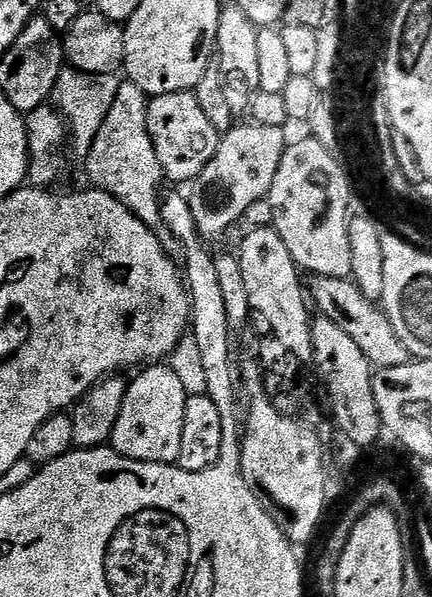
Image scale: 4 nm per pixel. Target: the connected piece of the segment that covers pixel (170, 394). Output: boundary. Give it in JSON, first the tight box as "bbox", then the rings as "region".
{"bbox":[109,365,187,464],"region":[[[150,365],[142,370],[137,372],[139,375],[134,380],[129,380],[124,405],[112,429],[109,446],[126,459],[177,464],[187,393],[169,365]]]}

